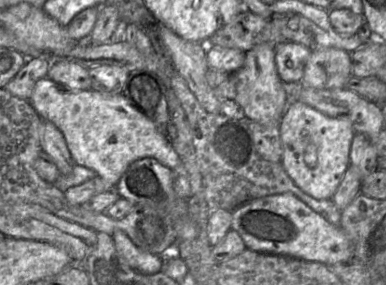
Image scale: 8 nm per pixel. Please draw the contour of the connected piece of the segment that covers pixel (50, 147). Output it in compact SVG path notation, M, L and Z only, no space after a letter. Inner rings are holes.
M42 120L40 126L42 151L49 154L57 165L61 175L72 172L74 162L62 132L51 121Z

